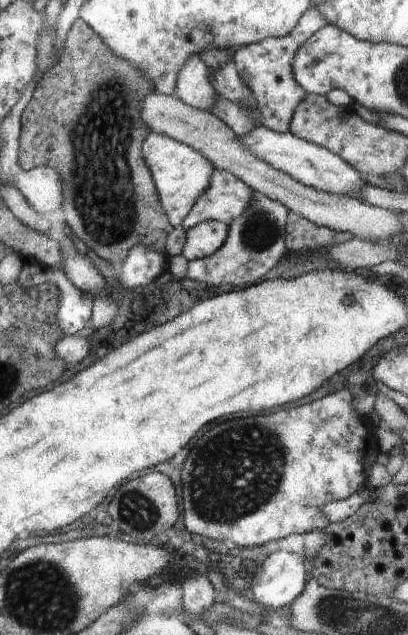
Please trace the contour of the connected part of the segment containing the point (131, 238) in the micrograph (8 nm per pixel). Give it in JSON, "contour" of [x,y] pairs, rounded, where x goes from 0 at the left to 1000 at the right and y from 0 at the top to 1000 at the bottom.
{"contour":[[[196,28],[162,55],[147,99],[103,121],[54,184],[49,261],[64,268],[132,263],[152,276],[152,329],[164,354],[221,394],[282,420],[299,419],[324,389],[343,383],[409,398],[407,376],[424,362],[390,313],[380,279],[350,244],[353,222],[370,209],[350,187],[350,162],[377,145],[382,137],[368,121],[343,106],[328,106],[328,99],[294,93],[255,58]]]}

